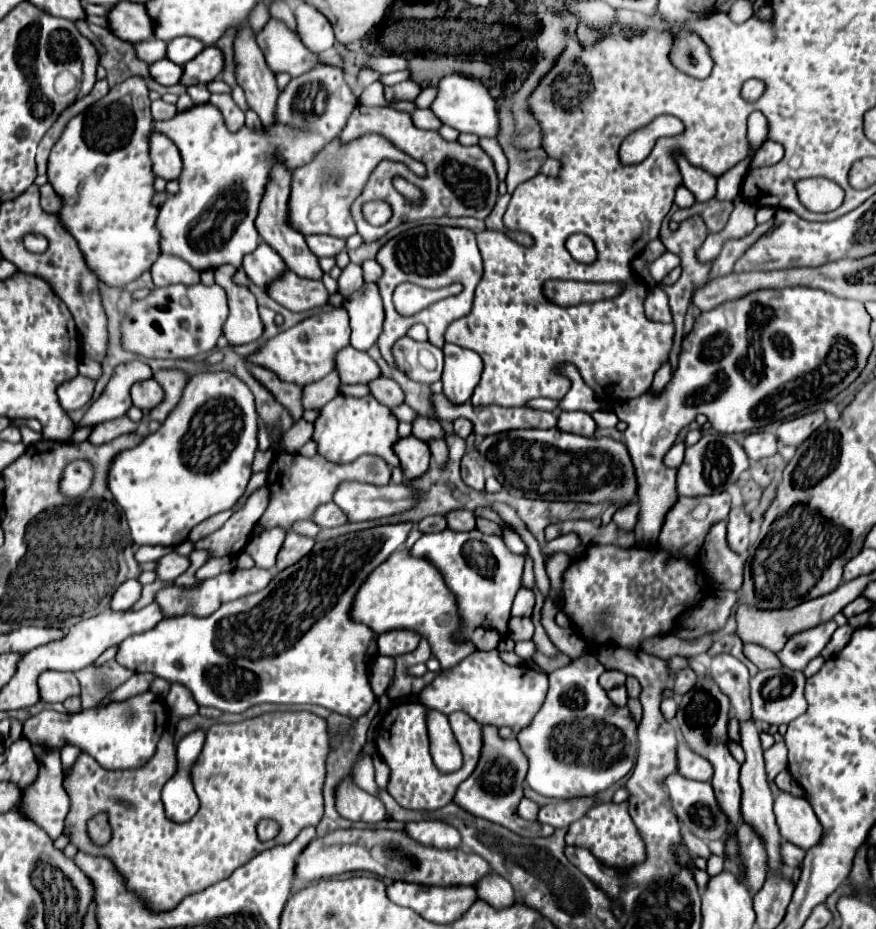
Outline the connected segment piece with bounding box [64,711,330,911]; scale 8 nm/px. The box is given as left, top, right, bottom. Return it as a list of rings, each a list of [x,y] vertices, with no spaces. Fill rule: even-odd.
[[[274,711],[246,719],[242,723],[216,723],[208,729],[204,749],[196,765],[192,767],[192,781],[200,799],[200,811],[186,823],[168,819],[164,813],[164,803],[160,801],[160,789],[176,771],[173,736],[169,732],[163,734],[156,755],[148,761],[148,767],[142,767],[140,771],[106,771],[90,755],[82,753],[64,779],[64,789],[68,791],[72,803],[66,817],[70,843],[74,843],[84,853],[110,857],[116,869],[126,877],[126,885],[140,897],[144,897],[154,911],[172,909],[186,895],[202,891],[208,885],[216,883],[218,873],[232,873],[236,867],[248,863],[260,851],[292,841],[306,825],[316,827],[324,817],[322,787],[326,779],[328,753],[328,723],[310,711]],[[122,799],[128,801],[130,807],[122,805]],[[98,813],[108,815],[112,829],[112,839],[106,845],[96,845],[86,829],[86,821]],[[256,815],[260,815],[258,819],[272,819],[280,825],[280,831],[274,839],[258,839]]]

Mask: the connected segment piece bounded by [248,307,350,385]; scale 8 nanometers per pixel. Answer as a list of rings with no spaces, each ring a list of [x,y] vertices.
[[[336,307],[330,313],[320,313],[320,315],[308,317],[306,321],[294,325],[292,329],[278,333],[258,353],[250,355],[248,361],[274,371],[282,381],[308,385],[308,383],[320,381],[334,369],[336,351],[344,349],[348,345],[348,341],[350,341],[348,313],[344,307]]]

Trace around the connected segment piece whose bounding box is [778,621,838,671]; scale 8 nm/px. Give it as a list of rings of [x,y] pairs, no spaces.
[[[828,621],[814,629],[792,635],[788,639],[786,647],[778,653],[780,661],[790,669],[802,671],[808,665],[808,661],[812,661],[814,657],[820,655],[820,651],[826,647],[826,643],[830,641],[830,637],[836,629],[838,629],[836,621]]]

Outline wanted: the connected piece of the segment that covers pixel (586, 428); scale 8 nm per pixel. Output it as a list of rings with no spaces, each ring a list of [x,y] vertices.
[[[582,411],[560,413],[556,427],[560,431],[582,435],[582,437],[594,437],[594,431],[596,431],[596,423],[592,421],[592,417],[588,413],[582,413]]]

